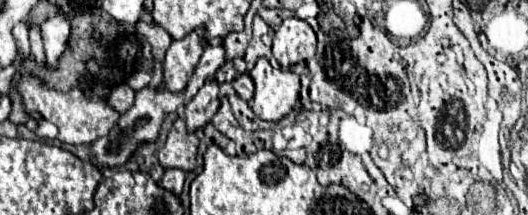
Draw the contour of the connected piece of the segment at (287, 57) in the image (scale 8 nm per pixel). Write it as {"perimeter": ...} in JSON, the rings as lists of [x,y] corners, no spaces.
{"perimeter":[[[298,17],[284,19],[274,33],[272,53],[282,67],[308,61],[316,55],[316,33],[306,21]]]}

